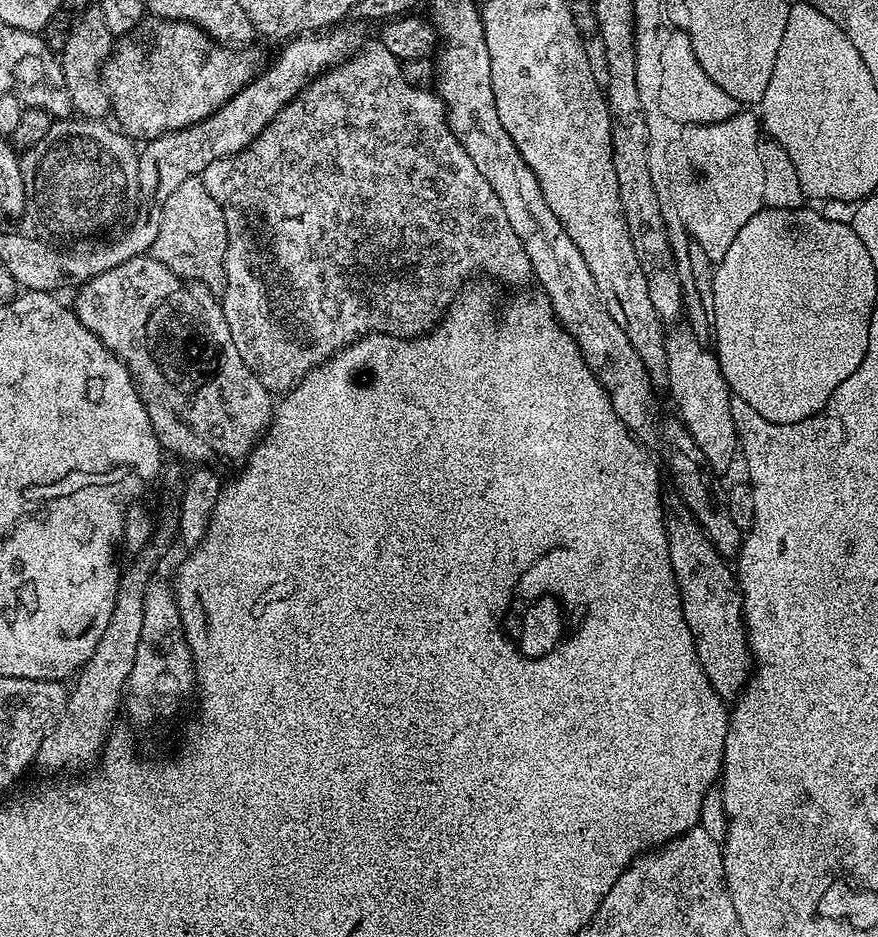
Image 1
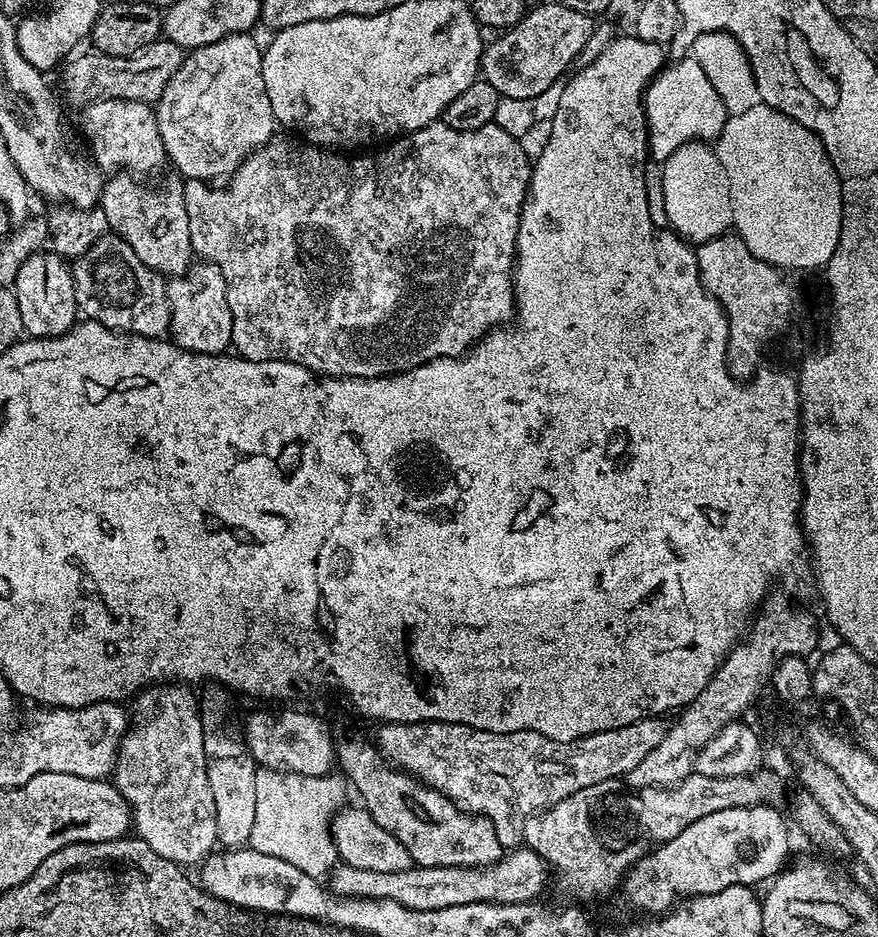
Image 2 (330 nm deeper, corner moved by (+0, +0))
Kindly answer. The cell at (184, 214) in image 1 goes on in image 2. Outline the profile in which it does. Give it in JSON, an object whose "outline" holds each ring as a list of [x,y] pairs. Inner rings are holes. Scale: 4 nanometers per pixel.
{"outline":[[[196,262],[182,276],[169,279],[166,287],[172,315],[170,336],[176,345],[211,356],[227,353],[232,348],[232,315],[222,270],[216,264]]]}

